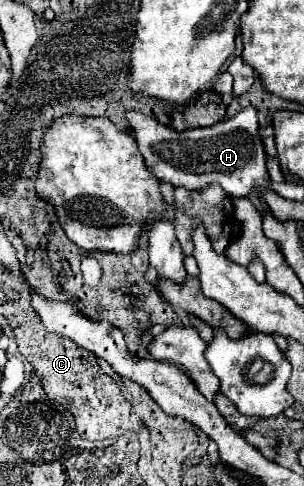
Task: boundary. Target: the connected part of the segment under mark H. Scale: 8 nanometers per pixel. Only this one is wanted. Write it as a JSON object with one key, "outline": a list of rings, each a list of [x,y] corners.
{"outline":[[[245,107],[235,117],[219,121],[211,127],[175,131],[167,125],[161,125],[157,119],[145,117],[139,111],[129,111],[127,121],[139,143],[139,151],[145,157],[145,163],[159,181],[171,183],[173,187],[185,187],[189,191],[203,191],[211,185],[221,185],[223,191],[235,201],[239,197],[251,199],[259,211],[269,211],[269,205],[261,197],[261,189],[271,187],[267,175],[267,155],[259,135],[257,109]]]}

